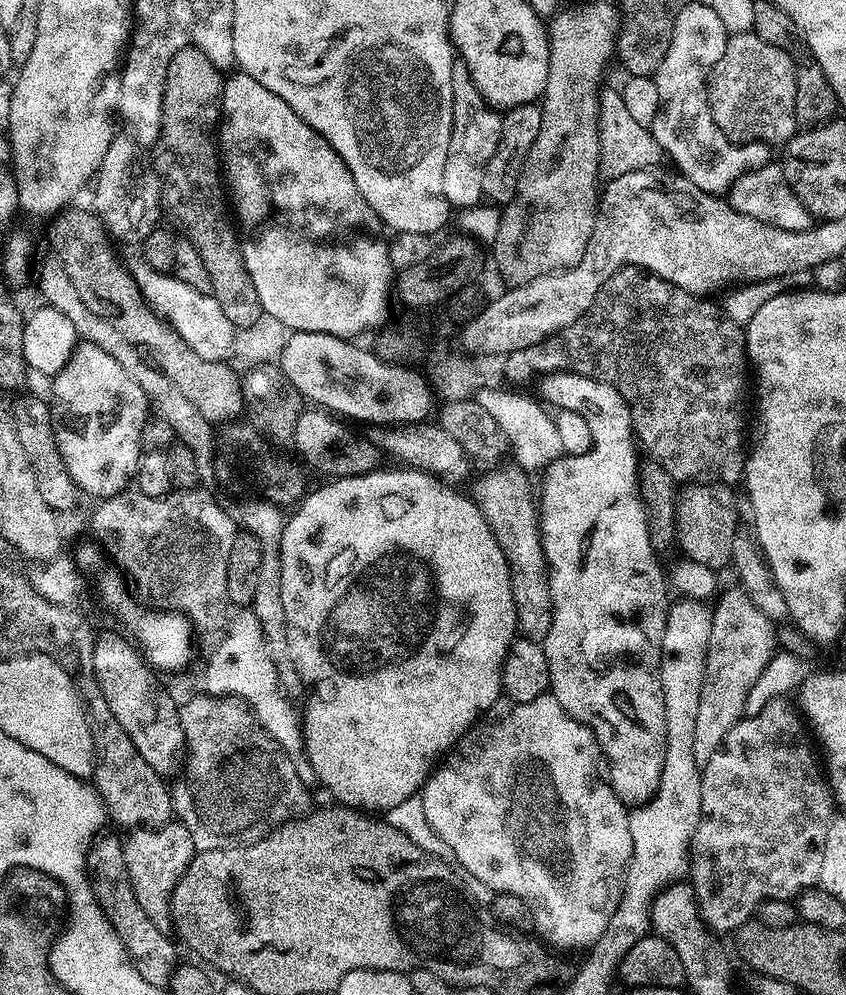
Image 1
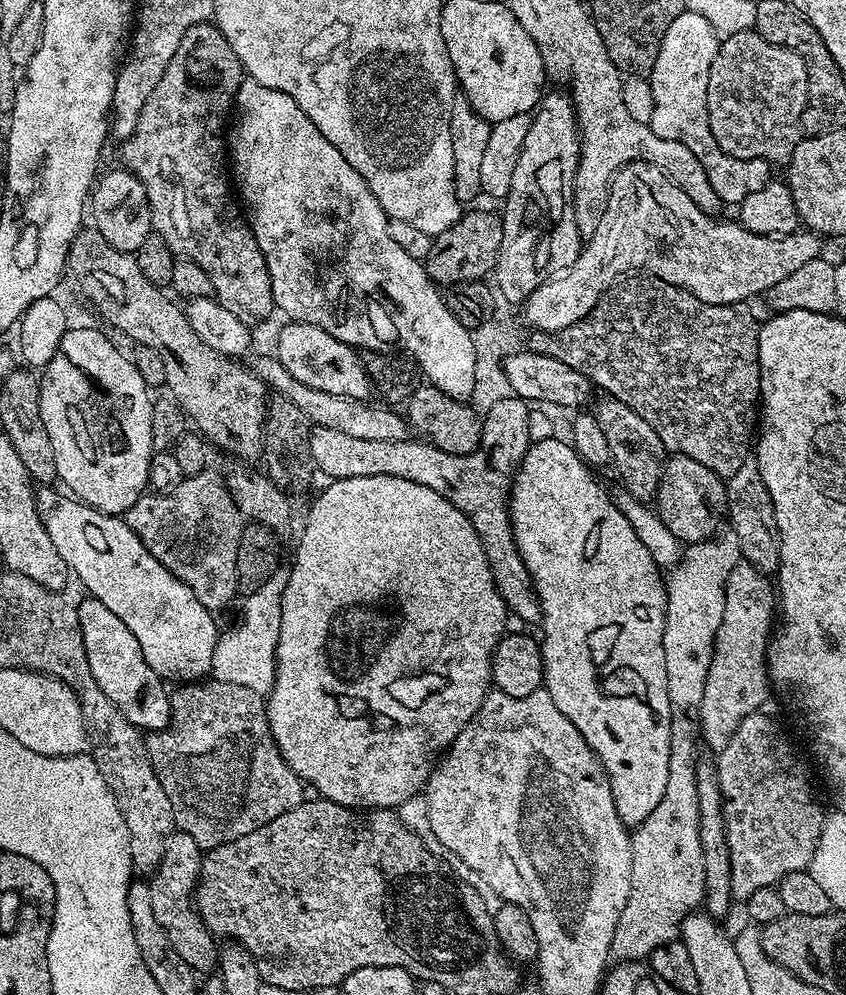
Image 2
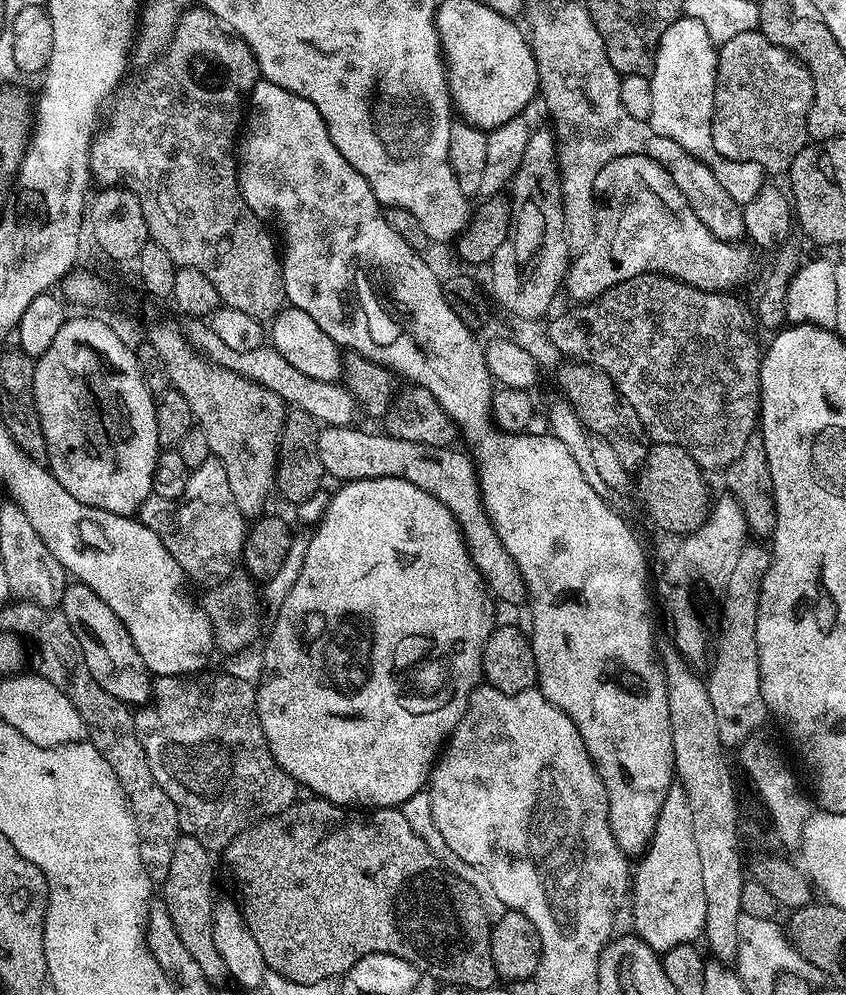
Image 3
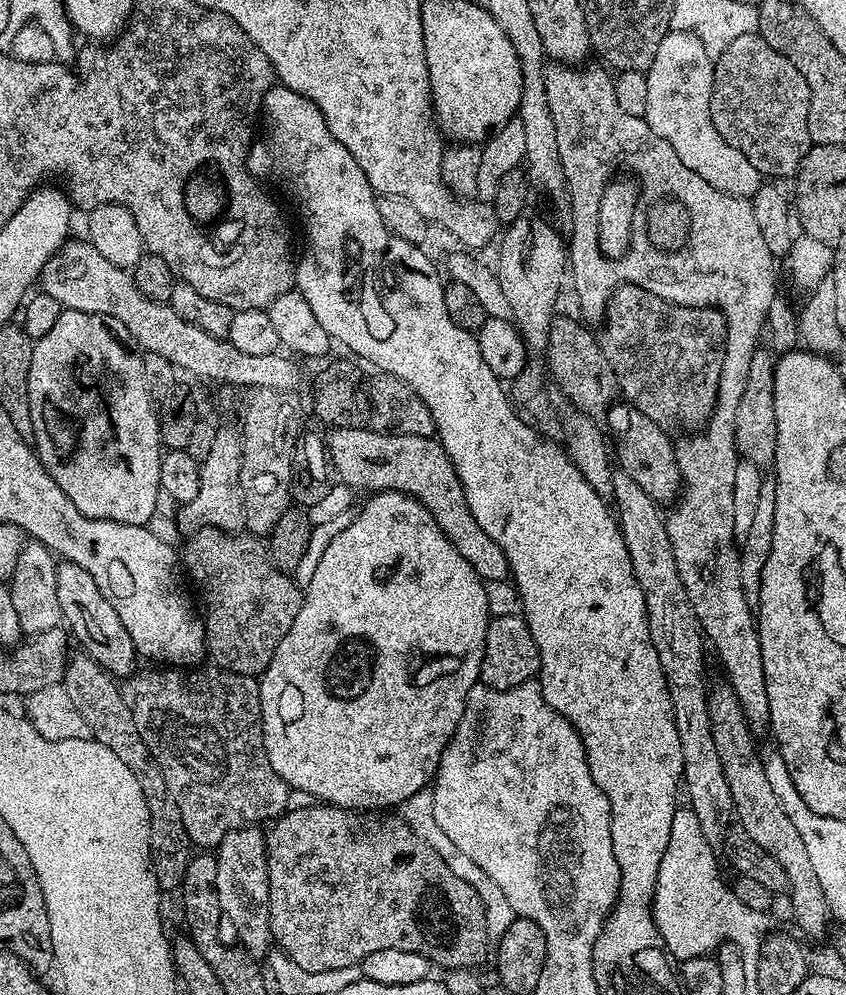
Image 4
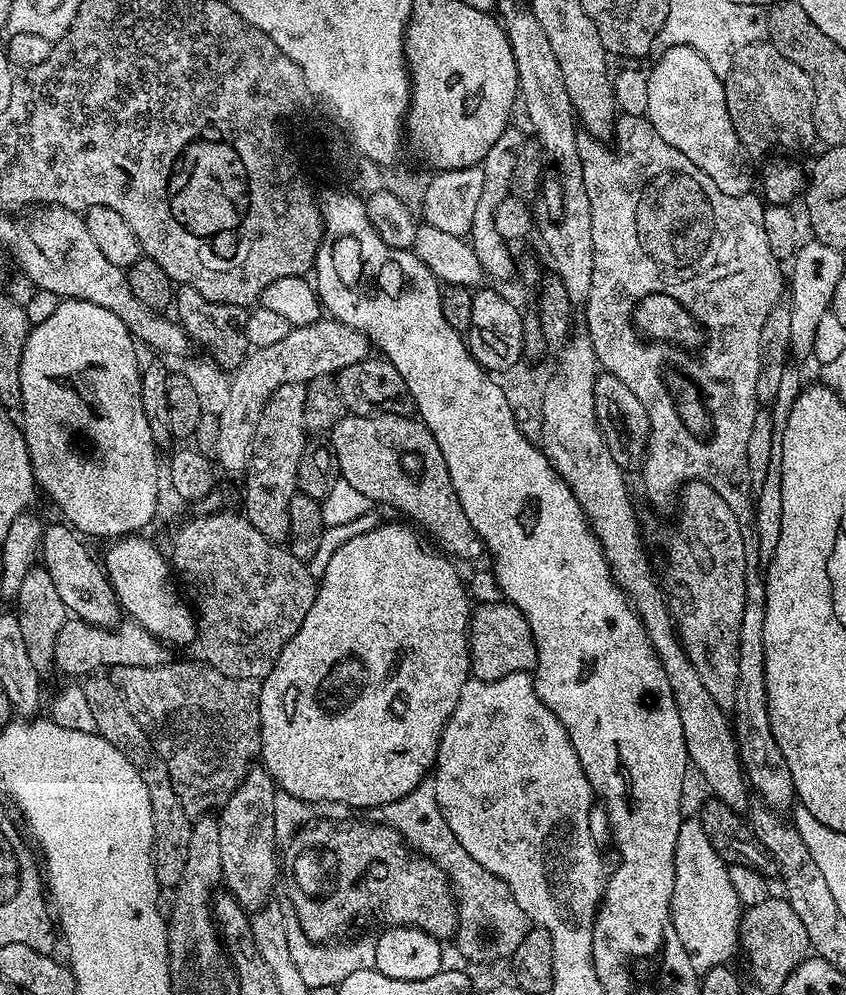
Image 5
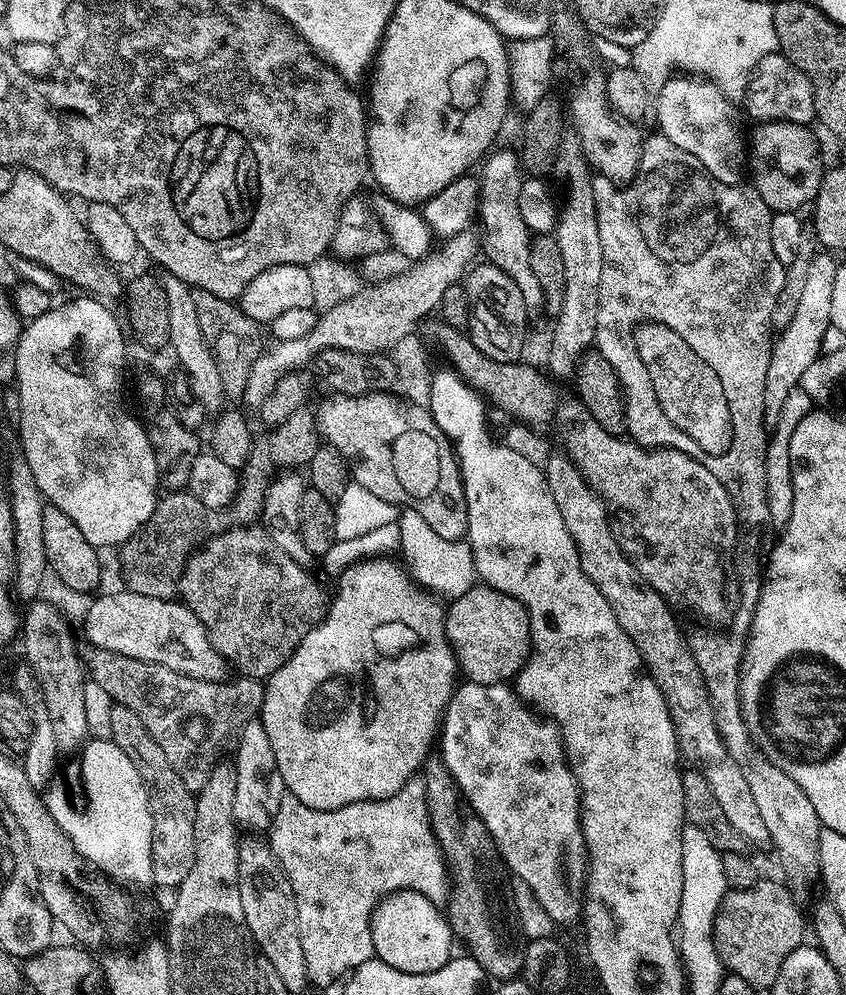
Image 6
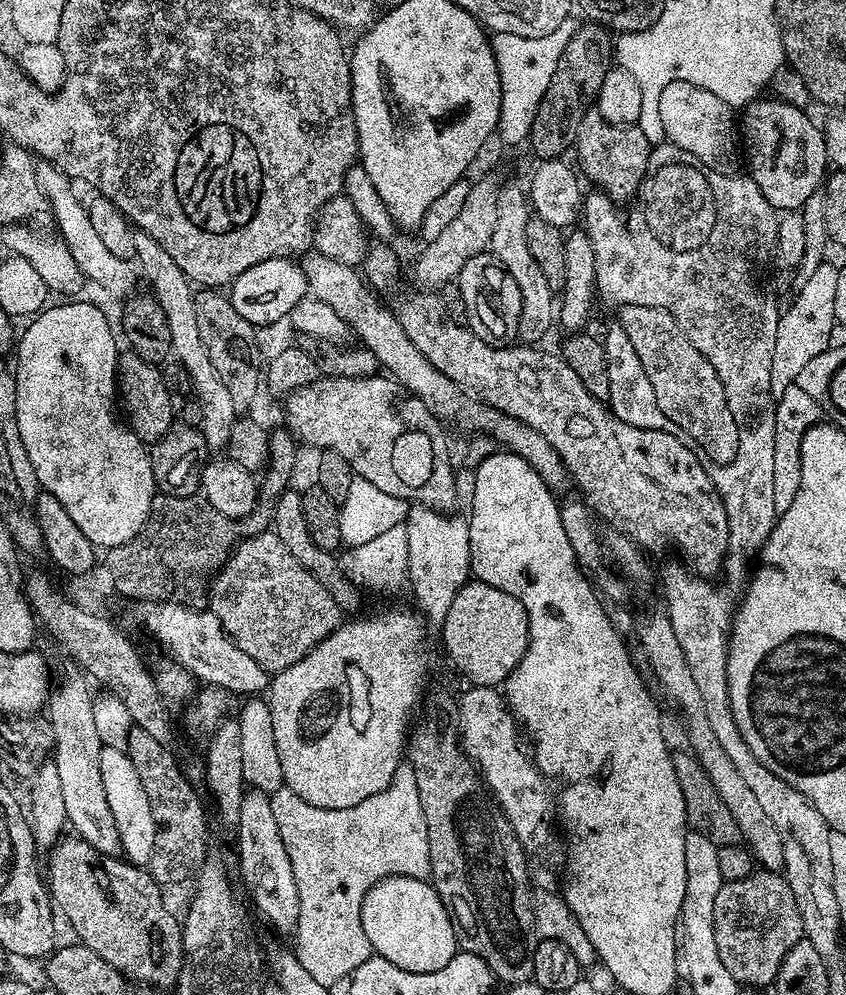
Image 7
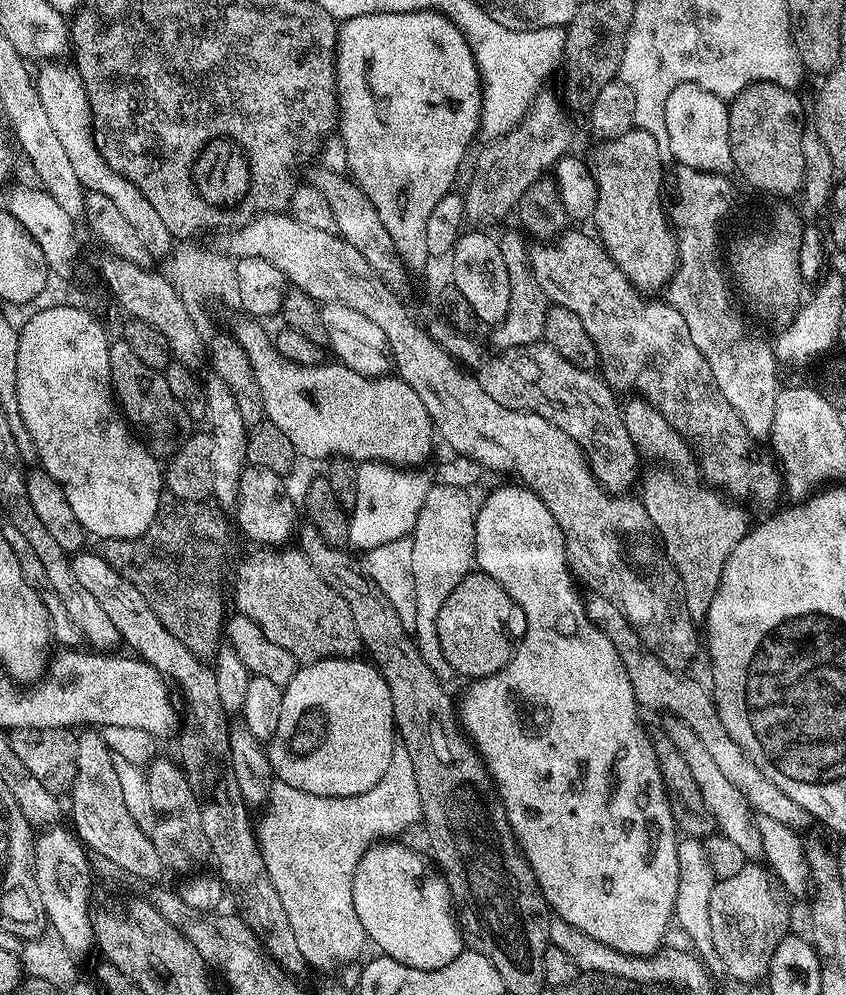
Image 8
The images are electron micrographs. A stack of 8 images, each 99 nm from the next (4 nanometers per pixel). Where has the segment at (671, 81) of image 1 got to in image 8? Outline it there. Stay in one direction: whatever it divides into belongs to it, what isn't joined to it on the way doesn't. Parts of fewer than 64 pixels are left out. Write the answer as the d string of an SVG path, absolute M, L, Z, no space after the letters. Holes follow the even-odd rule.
M682 82L670 90L664 103L664 135L666 148L682 168L713 172L728 176L734 169L734 154L730 154L730 118L728 104L702 86Z

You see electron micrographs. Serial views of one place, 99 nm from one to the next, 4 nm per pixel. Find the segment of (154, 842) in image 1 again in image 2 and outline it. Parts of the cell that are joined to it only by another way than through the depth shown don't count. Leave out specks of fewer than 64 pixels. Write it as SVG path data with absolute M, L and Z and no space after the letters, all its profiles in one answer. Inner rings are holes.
M177 831L168 841L159 868L151 873L148 889L154 918L158 918L158 926L162 926L166 938L170 938L170 946L178 950L178 958L189 964L193 972L208 974L217 967L218 944L212 931L206 927L204 919L194 907L196 883L200 880L201 859L202 849L198 842L194 842L190 834Z

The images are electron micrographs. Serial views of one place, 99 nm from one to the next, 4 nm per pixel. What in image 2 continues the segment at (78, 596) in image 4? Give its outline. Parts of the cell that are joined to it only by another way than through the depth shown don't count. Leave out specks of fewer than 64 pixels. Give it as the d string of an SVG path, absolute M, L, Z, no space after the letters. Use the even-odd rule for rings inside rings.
M84 598L76 604L78 626L82 630L82 642L86 642L86 662L90 662L90 671L94 674L94 682L102 686L102 694L122 710L122 714L135 728L151 734L160 731L168 724L172 715L172 701L169 689L162 677L150 670L146 658L142 658L142 646L138 646L138 638L130 634L126 622L113 614L102 602Z

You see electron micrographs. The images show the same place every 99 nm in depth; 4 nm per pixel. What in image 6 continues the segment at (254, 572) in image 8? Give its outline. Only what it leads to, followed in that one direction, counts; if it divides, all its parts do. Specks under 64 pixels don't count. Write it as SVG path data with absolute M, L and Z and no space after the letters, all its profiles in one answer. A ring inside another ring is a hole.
M230 526L225 532L220 532L217 536L209 536L199 548L195 549L183 561L182 571L178 581L178 589L180 588L179 599L198 618L198 622L204 627L204 632L208 635L208 640L214 646L214 650L225 662L231 665L231 667L233 664L240 671L237 673L241 677L264 682L267 681L269 676L273 676L290 659L296 647L302 642L302 638L306 638L308 631L316 624L319 624L324 618L326 611L326 592L324 596L319 582L308 571L309 569L305 565L294 562L294 558L290 558L290 554L286 554L286 550L278 550L278 546L274 546L271 538L264 533L263 527Z

